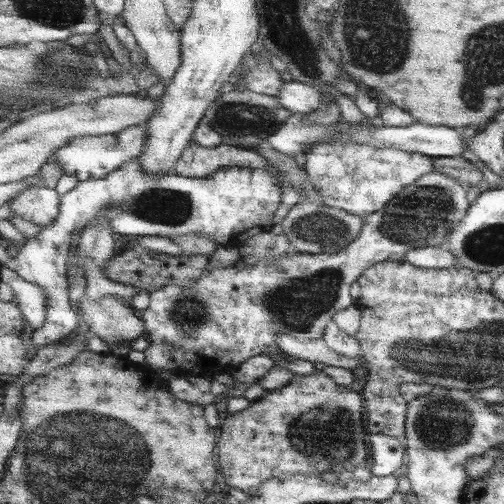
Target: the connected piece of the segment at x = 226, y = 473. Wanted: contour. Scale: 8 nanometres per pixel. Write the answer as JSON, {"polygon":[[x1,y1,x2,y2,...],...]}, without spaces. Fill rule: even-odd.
{"polygon":[[321,371,313,376,297,376,287,386,260,398,250,406,221,420,219,425,219,470,224,481,250,496,259,494,260,486,270,480,292,474,315,476,321,472,339,474,354,471,367,462,367,444,363,428,363,396,349,387,339,386]]}

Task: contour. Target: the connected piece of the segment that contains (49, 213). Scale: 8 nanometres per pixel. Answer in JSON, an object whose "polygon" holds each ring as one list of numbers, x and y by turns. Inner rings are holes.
{"polygon":[[37,184,24,190,10,206,12,213,45,228,58,220,61,200,57,190]]}

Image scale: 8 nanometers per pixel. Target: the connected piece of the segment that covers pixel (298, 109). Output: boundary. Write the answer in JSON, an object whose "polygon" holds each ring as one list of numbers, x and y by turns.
{"polygon":[[292,80,282,85,280,93,276,97,281,106,287,107,287,110,302,116,321,108,324,104,322,96,323,93,314,86]]}

